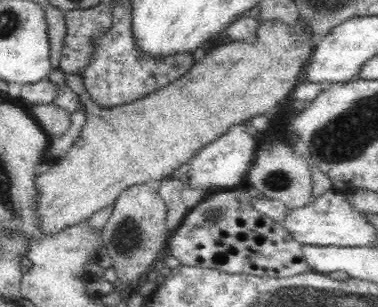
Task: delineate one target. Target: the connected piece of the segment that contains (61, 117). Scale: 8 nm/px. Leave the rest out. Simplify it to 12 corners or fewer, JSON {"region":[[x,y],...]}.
{"region":[[24,104],[50,136],[72,126],[69,112],[56,104]]}

